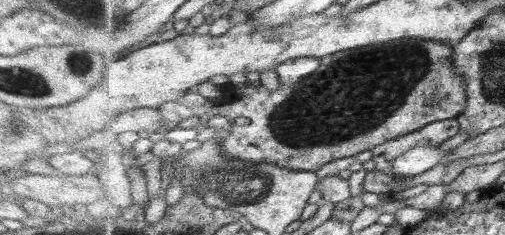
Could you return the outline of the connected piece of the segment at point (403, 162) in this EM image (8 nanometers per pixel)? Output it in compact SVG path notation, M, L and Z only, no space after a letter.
M418 145L403 155L397 156L392 161L392 173L394 175L421 175L429 169L433 169L435 165L442 163L442 159L446 158L452 151L439 150L439 145Z

